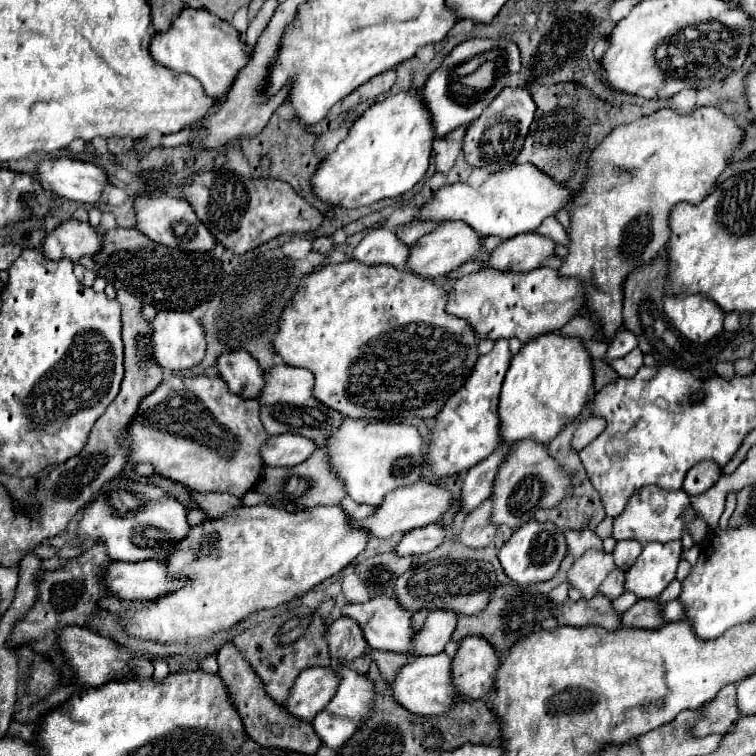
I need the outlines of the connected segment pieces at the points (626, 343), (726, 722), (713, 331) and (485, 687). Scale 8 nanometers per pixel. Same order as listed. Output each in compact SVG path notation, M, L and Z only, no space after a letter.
M619 330L615 338L609 342L609 348L605 352L605 362L613 362L617 358L627 356L631 350L637 348L637 338L629 330Z
M735 684L725 686L707 706L701 708L701 720L691 728L693 736L725 734L741 716L735 704Z
M665 296L665 312L691 342L707 342L723 330L725 314L703 296L687 296L685 300Z
M467 636L451 660L451 680L461 698L485 700L493 690L493 678L501 660L479 636Z

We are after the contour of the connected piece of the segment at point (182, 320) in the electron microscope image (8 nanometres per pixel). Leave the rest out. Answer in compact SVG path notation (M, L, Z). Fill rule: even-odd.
M157 312L151 320L151 348L151 358L157 366L161 366L167 372L177 372L201 362L201 358L205 356L205 334L199 320L193 318L189 312Z

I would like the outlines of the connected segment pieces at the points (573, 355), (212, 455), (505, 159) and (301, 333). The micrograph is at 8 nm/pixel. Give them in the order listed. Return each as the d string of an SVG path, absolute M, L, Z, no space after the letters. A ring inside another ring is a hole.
M559 332L539 336L513 356L503 390L499 396L499 434L503 444L517 444L531 438L549 444L567 424L571 424L585 408L589 390L593 390L591 358L581 338L565 338Z
M171 374L141 400L139 412L131 420L131 430L127 430L125 438L121 438L121 446L127 448L127 460L149 462L163 478L193 490L229 492L243 498L245 492L249 492L259 480L259 472L263 468L259 448L269 438L257 416L257 408L257 400L245 400L229 392L227 384L217 376Z
M503 88L499 96L485 108L485 112L467 126L463 138L463 154L471 166L485 168L489 172L501 170L505 164L515 162L523 148L527 130L535 116L535 104L527 88Z
M349 260L343 264L327 264L327 266L313 270L311 274L307 274L301 280L301 284L297 286L291 304L281 312L277 334L273 336L273 350L277 356L283 358L285 364L311 370L315 376L313 396L321 404L343 414L345 418L363 418L363 420L433 418L439 412L439 408L445 404L445 400L453 392L457 392L457 388L461 388L461 384L467 380L467 376L471 374L471 368L479 356L477 354L477 344L479 344L477 336L473 336L473 330L469 328L469 324L465 320L453 318L445 312L445 298L447 298L447 292L437 282L433 282L429 278L421 278L409 270L397 270L393 266L365 266L365 264L359 264L355 260Z

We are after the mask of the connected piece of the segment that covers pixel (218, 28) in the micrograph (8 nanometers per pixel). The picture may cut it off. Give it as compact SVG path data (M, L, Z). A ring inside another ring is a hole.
M183 8L183 12L179 12L171 22L169 30L155 32L149 52L159 64L197 78L205 92L213 98L223 98L229 92L237 72L249 60L249 56L243 52L243 44L239 42L239 32L229 22L201 8Z

